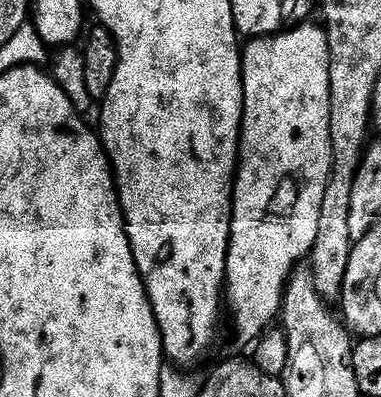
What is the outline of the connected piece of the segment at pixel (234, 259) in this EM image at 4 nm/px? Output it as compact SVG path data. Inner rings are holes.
M293 24L271 36L249 40L240 58L244 117L240 121L238 164L232 183L232 222L224 283L227 312L232 312L236 333L244 341L255 342L263 337L271 326L268 324L279 318L289 280L303 262L300 260L311 254L314 239L318 239L322 199L332 174L330 47L327 32L319 24L312 24Z

